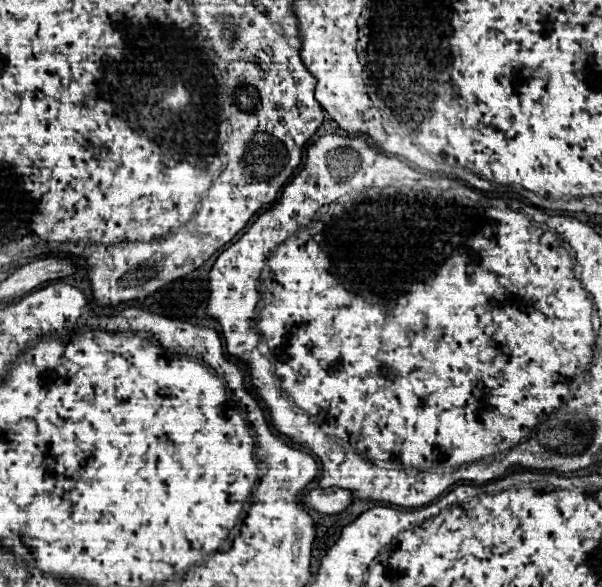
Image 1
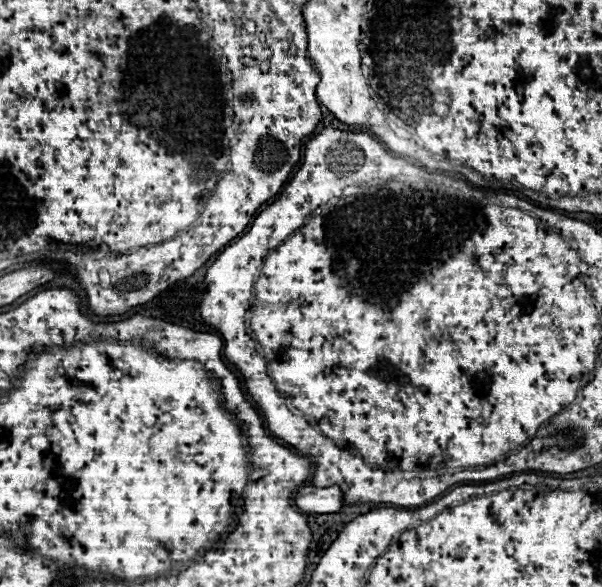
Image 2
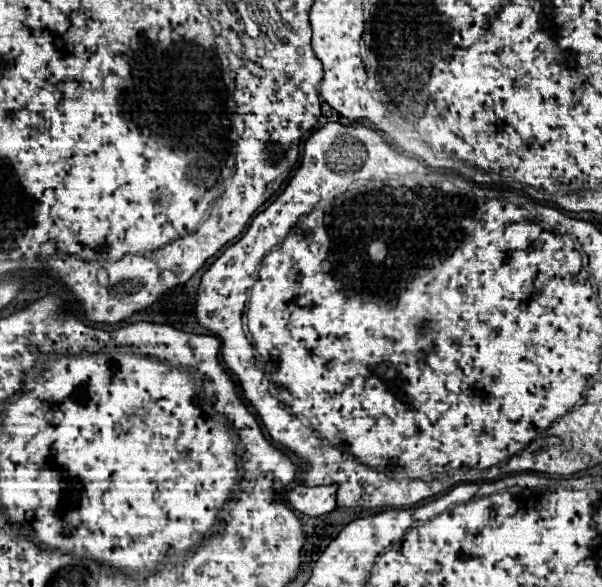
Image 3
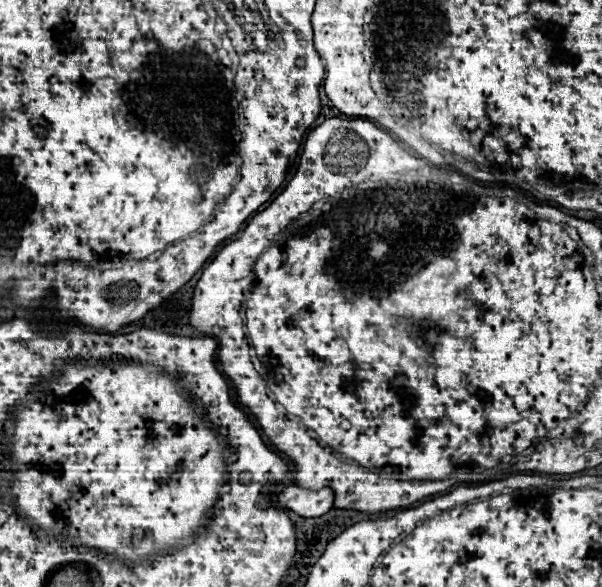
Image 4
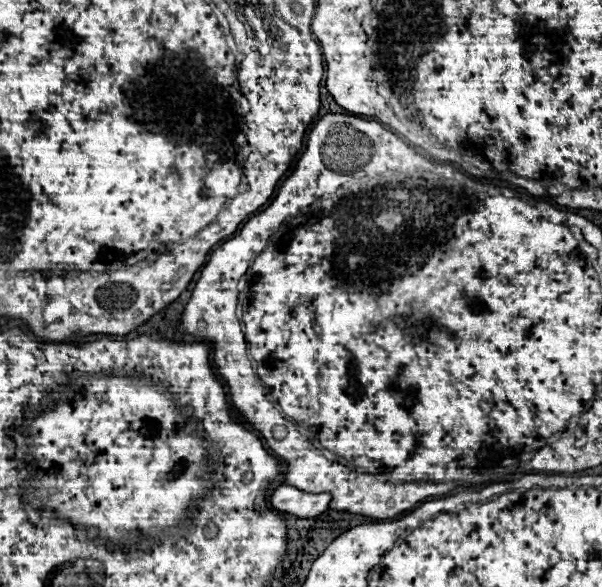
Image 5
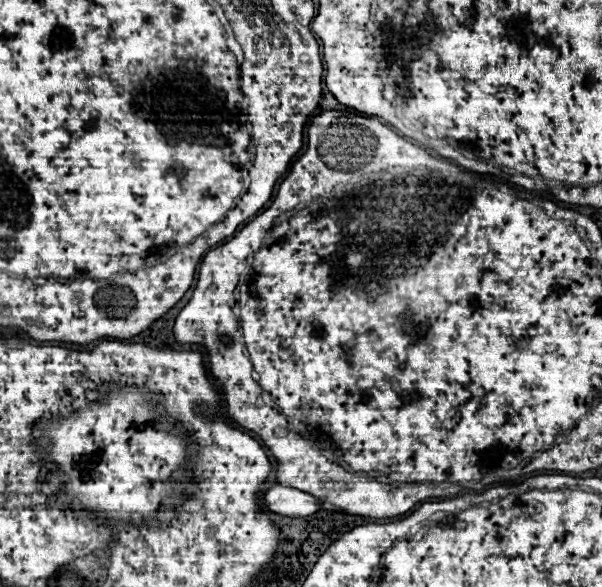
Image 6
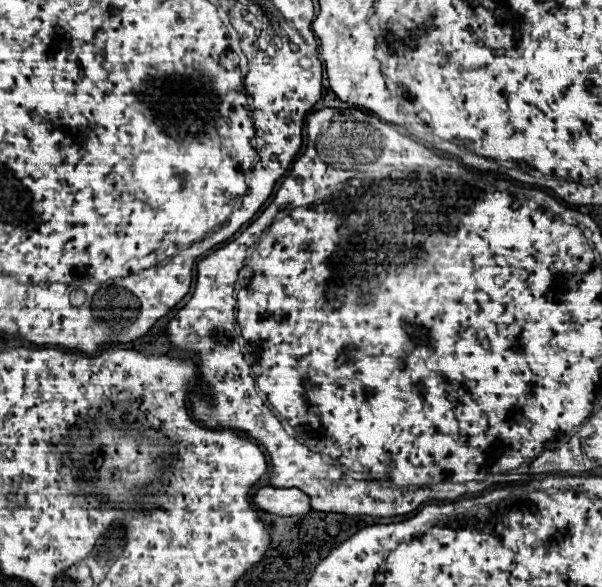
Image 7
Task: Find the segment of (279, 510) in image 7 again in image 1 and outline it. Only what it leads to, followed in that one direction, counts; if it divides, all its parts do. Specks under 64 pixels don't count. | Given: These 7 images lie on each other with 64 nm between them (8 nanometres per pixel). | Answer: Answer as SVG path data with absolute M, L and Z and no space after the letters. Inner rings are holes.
M316 488L304 494L302 504L320 514L340 514L352 504L352 496L350 490L342 488L326 488L326 490Z

